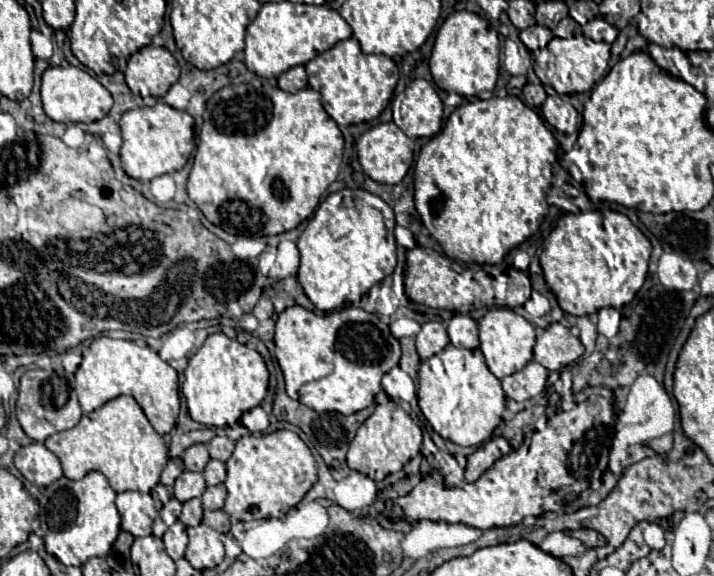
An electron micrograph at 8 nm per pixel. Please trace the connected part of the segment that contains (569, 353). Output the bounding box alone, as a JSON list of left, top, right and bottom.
[534,323,584,371]

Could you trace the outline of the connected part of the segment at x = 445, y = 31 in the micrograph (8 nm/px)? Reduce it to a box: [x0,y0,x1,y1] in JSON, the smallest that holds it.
[430,13,500,97]

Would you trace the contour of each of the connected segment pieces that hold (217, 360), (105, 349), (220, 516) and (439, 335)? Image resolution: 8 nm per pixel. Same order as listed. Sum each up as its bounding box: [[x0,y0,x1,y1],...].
[[182,333,268,427],[76,339,180,435],[204,511,230,533],[416,321,449,359]]

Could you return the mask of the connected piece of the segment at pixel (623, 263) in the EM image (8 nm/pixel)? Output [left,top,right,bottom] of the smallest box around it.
[540,209,652,315]

